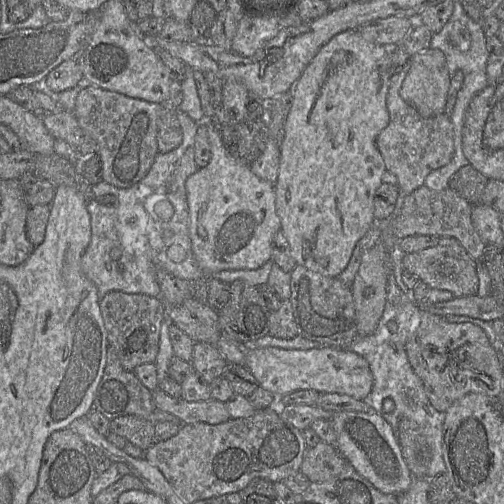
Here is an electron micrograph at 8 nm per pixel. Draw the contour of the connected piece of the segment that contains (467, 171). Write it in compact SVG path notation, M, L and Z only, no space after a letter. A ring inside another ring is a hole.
M468 164L451 176L448 188L474 205L481 201L488 180L472 165Z

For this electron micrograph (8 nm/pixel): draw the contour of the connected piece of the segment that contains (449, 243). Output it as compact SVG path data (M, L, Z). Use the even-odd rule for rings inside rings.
M440 237L433 247L405 254L402 258L402 264L405 270L415 275L430 288L447 290L456 298L476 295L479 289L477 262L453 237Z

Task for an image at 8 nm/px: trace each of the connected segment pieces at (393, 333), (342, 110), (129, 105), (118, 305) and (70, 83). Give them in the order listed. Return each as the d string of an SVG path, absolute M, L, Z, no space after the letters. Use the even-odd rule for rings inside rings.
M387 302L383 315L375 332L369 336L359 336L346 348L357 353L367 360L373 375L373 387L371 392L362 400L364 403L375 409L377 414L382 416L393 428L394 434L402 418L414 421L425 436L430 448L432 457L426 473L430 479L438 474L446 473L446 465L442 454L443 425L445 413L437 411L430 403L423 382L414 372L406 352L406 344L419 328L428 327L430 322L439 322L444 317L450 323L472 323L479 326L487 335L490 343L499 346L498 339L494 332L493 324L476 318L461 315L440 316L425 313L413 306L412 302L402 305L395 305ZM390 398L394 401L396 408L391 413L383 410L383 402Z
M346 30L332 37L324 44L314 59L306 67L297 81L293 103L285 125L285 137L280 146L280 164L277 182L275 183L276 212L281 220L281 229L291 249L291 255L297 265L317 272L326 277L339 277L347 267L357 242L376 222L374 217L374 195L383 183L382 176L387 171L376 138L389 123L386 98L389 86L390 53L389 48L374 44L362 38L356 30Z
M92 85L79 92L73 114L85 134L96 142L103 181L118 188L130 188L148 174L160 153L157 134L164 109L160 103L131 98Z
M111 291L99 301L101 315L107 331L108 343L118 355L127 371L137 366L155 363L159 352L160 331L165 318L165 307L156 297Z
M74 59L64 61L55 69L53 69L47 77L39 83L36 83L32 87L35 91L36 90L47 90L51 94L57 94L62 91L66 91L69 89L74 88L78 85L78 83L83 79L83 73L78 62Z

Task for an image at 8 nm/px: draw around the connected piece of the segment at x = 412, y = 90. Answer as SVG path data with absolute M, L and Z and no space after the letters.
M429 48L410 58L401 97L425 118L446 109L451 75L442 51Z

